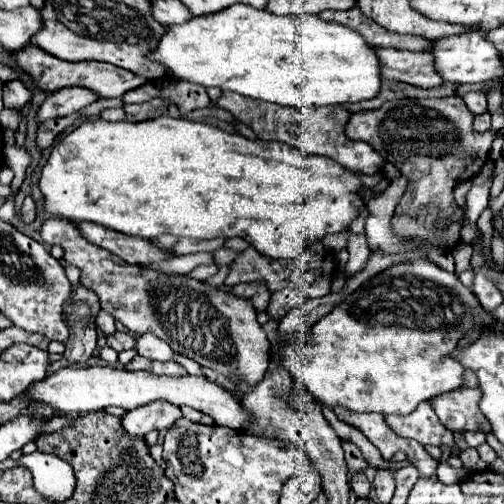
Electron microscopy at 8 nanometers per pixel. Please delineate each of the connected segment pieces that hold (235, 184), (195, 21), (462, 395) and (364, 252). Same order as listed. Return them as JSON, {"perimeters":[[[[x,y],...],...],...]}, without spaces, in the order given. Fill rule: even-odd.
{"perimeters":[[[[156,118],[156,120],[144,120],[144,122],[108,122],[108,120],[84,120],[78,128],[68,132],[58,146],[52,148],[50,158],[46,160],[38,188],[44,196],[44,212],[48,214],[60,214],[62,218],[70,222],[96,222],[104,228],[118,230],[122,234],[128,234],[132,238],[151,238],[160,234],[170,233],[178,238],[190,237],[198,240],[206,238],[232,238],[232,236],[242,236],[246,238],[256,250],[266,254],[268,258],[298,258],[298,254],[312,242],[320,240],[326,234],[336,234],[344,230],[356,216],[358,210],[364,206],[362,198],[358,196],[358,188],[362,186],[360,178],[354,172],[348,172],[342,168],[338,162],[332,162],[324,156],[312,156],[312,154],[300,154],[300,150],[282,144],[282,142],[264,142],[264,140],[248,140],[242,134],[230,134],[220,128],[214,128],[210,124],[200,124],[200,122],[190,122],[182,118]]],[[[232,4],[216,14],[206,14],[206,16],[192,16],[192,20],[184,22],[184,24],[176,24],[176,26],[168,26],[164,36],[160,38],[156,50],[148,52],[148,60],[162,64],[174,78],[178,80],[186,80],[186,82],[194,82],[200,84],[204,88],[220,88],[220,90],[228,90],[228,92],[238,92],[242,96],[250,96],[250,98],[258,98],[258,100],[266,100],[266,102],[274,102],[274,104],[282,104],[282,106],[296,106],[296,108],[320,108],[320,106],[332,106],[332,104],[346,104],[346,102],[360,102],[360,100],[368,100],[374,98],[380,90],[380,66],[378,66],[378,58],[374,54],[374,48],[354,30],[344,28],[336,22],[326,22],[320,20],[318,16],[272,16],[266,10],[256,10],[250,8],[246,4]]],[[[458,388],[436,396],[430,400],[440,422],[452,430],[484,430],[490,432],[488,420],[478,410],[480,390],[478,388]]],[[[350,228],[346,230],[348,236],[348,252],[350,252],[350,260],[346,264],[346,276],[356,274],[358,270],[364,268],[368,256],[370,256],[370,246],[368,246],[368,238],[366,234],[354,234]]]]}

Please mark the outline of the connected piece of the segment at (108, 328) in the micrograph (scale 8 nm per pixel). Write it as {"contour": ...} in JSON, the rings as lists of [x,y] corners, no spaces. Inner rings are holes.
{"contour":[[[100,308],[100,314],[96,316],[96,326],[98,330],[102,330],[104,334],[114,334],[116,332],[116,320],[112,318],[112,314],[108,314],[108,310]]]}

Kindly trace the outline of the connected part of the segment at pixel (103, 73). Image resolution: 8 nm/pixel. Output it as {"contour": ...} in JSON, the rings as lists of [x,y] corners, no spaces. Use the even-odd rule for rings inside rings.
{"contour":[[[34,44],[24,46],[24,50],[16,50],[12,52],[12,58],[16,60],[16,64],[34,78],[34,86],[38,90],[44,90],[48,94],[62,90],[62,88],[72,88],[72,86],[80,86],[80,88],[88,88],[92,92],[96,92],[102,98],[118,98],[128,90],[134,90],[138,86],[142,86],[146,80],[112,64],[106,62],[66,62],[60,60],[56,56],[50,56],[48,52],[36,48]]]}

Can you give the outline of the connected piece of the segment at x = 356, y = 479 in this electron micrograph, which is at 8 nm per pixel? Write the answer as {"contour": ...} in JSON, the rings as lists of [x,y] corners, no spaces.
{"contour":[[[356,472],[352,476],[352,480],[350,480],[350,486],[352,486],[352,490],[356,492],[358,498],[366,498],[368,492],[370,492],[370,482],[368,482],[368,478],[366,478],[364,472]]]}

